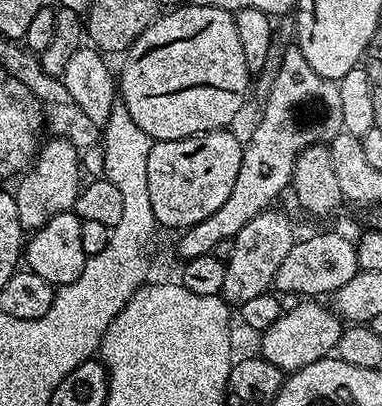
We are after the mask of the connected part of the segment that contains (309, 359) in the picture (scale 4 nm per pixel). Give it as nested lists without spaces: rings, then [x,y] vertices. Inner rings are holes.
[[[303,300],[292,311],[283,312],[282,316],[275,323],[269,324],[269,328],[260,333],[260,350],[258,357],[264,358],[269,364],[277,364],[284,372],[294,372],[313,364],[317,360],[328,357],[334,351],[337,340],[343,335],[345,326],[338,314],[330,309],[322,310],[318,306],[318,301]]]

